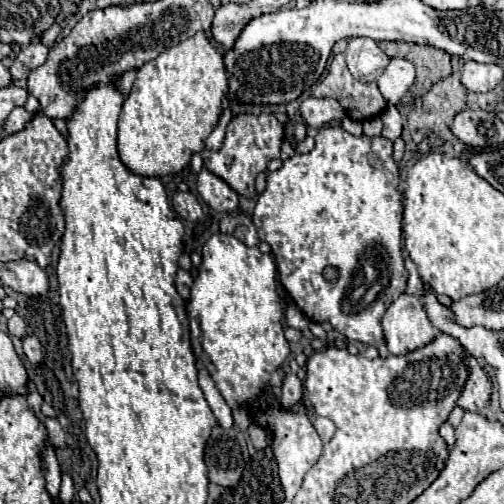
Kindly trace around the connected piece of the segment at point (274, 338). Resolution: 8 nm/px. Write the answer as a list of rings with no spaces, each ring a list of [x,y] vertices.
[[[212,235],[202,249],[202,265],[198,277],[190,289],[190,299],[186,303],[190,317],[190,339],[192,351],[208,369],[212,381],[216,383],[220,395],[230,409],[246,407],[250,401],[258,399],[270,381],[270,375],[288,359],[290,347],[284,339],[282,329],[282,303],[276,291],[276,263],[272,255],[260,253],[258,247],[246,247],[240,239],[232,235]]]

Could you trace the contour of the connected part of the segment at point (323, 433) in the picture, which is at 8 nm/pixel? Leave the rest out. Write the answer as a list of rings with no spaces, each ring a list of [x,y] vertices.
[[[318,417],[318,419],[314,421],[314,427],[316,427],[316,431],[318,431],[318,435],[320,435],[320,439],[322,439],[324,443],[330,441],[332,435],[334,435],[334,431],[336,431],[334,423],[332,423],[330,419],[326,419],[326,417]]]

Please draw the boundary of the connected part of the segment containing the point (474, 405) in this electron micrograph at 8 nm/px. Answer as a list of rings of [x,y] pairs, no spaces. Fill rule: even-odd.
[[[464,355],[462,361],[466,363],[468,379],[466,379],[466,383],[462,387],[462,393],[458,397],[458,405],[462,409],[482,413],[482,409],[490,401],[490,391],[492,391],[490,377],[486,375],[486,371],[478,365],[478,361],[472,355]]]

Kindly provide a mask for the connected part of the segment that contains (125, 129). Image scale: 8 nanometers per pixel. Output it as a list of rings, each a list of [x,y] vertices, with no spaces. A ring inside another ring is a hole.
[[[198,31],[186,41],[166,49],[160,57],[144,63],[134,79],[132,91],[122,105],[122,113],[118,119],[118,155],[120,161],[136,175],[146,177],[166,177],[180,173],[194,153],[204,149],[206,137],[214,131],[220,119],[220,105],[228,91],[228,77],[222,63],[222,55],[210,43],[210,39]]]

